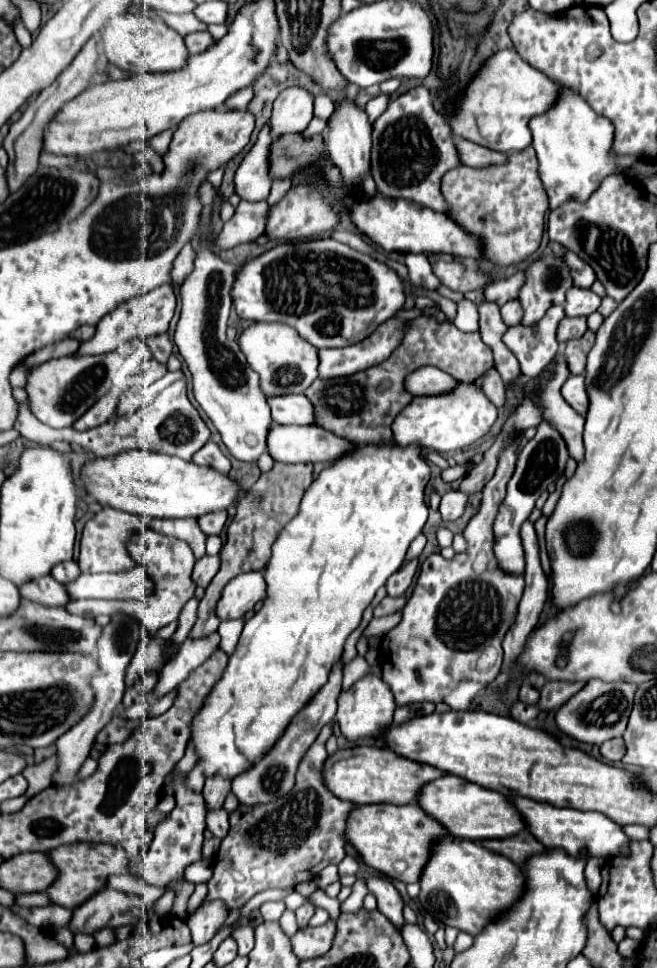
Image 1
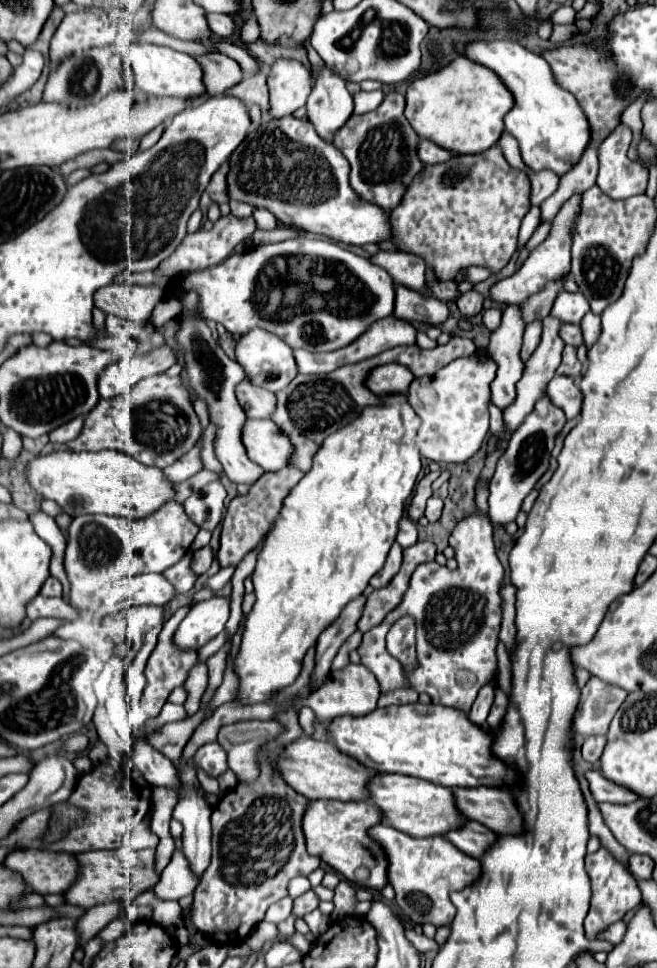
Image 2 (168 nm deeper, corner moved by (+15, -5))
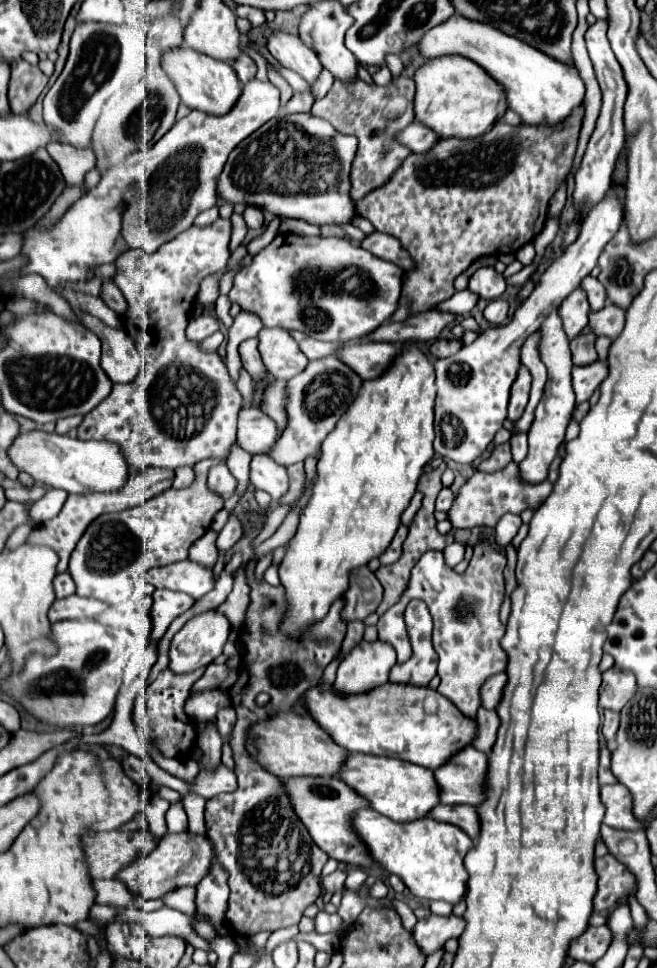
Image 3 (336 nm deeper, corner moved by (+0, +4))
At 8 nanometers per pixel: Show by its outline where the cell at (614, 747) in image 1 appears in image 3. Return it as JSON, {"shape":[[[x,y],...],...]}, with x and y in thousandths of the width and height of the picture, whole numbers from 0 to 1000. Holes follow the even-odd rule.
{"shape":[[[922,733],[919,736],[919,746],[916,746],[916,758],[919,758],[919,762],[928,767],[928,764],[935,764],[935,760],[938,760],[938,754],[941,754],[941,738],[938,736],[928,736],[928,733]]]}

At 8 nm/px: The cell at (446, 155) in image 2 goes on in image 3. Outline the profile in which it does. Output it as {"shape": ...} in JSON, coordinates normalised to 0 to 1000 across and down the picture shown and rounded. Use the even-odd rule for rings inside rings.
{"shape":[[[627,126],[621,128],[615,134],[609,134],[600,145],[606,145],[606,149],[618,151],[624,157],[645,157],[651,153],[658,153],[658,149],[667,145],[667,140],[645,128],[639,126]]]}

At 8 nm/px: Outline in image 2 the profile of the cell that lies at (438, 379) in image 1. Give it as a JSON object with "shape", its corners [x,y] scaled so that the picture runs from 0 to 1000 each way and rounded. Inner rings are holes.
{"shape":[[[592,375],[586,379],[574,379],[568,387],[559,392],[559,400],[571,408],[601,408],[601,406],[619,406],[623,398],[629,396],[632,387],[616,379],[604,375]]]}

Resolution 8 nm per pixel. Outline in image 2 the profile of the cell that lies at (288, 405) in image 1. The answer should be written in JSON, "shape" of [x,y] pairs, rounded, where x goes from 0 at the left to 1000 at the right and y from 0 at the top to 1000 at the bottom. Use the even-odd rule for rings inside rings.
{"shape":[[[376,392],[361,398],[361,414],[379,433],[412,433],[422,423],[422,410],[397,400],[385,400]]]}

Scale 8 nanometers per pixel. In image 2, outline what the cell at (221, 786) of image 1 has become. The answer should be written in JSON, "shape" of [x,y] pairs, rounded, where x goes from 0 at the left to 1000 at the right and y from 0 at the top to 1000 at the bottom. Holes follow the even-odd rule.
{"shape":[[[315,768],[294,780],[294,790],[309,794],[318,803],[333,805],[333,801],[346,796],[346,780],[333,768]]]}

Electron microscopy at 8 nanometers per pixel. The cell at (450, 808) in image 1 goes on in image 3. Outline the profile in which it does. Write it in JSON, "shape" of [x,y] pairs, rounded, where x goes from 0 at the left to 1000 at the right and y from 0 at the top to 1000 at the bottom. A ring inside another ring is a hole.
{"shape":[[[530,779],[524,789],[518,791],[514,804],[527,812],[533,812],[542,820],[560,824],[563,835],[603,849],[624,849],[633,845],[645,845],[651,843],[651,837],[658,837],[667,831],[667,814],[658,795],[624,787],[612,787],[609,783]]]}

